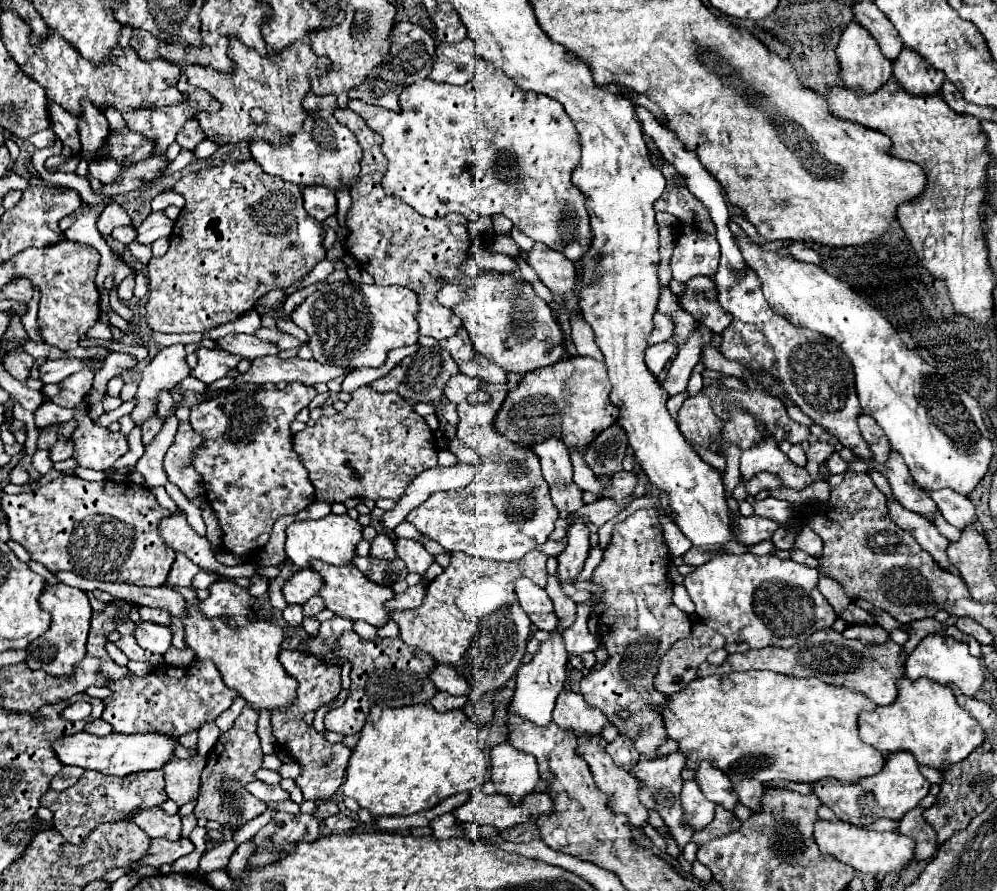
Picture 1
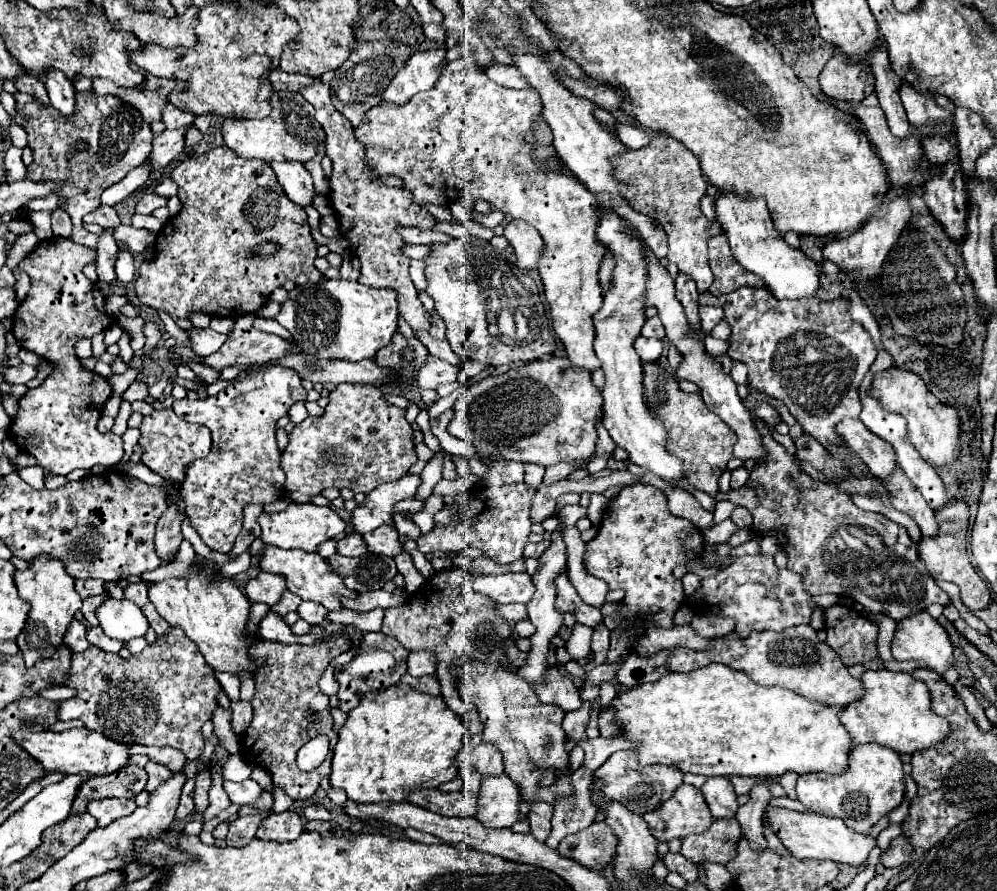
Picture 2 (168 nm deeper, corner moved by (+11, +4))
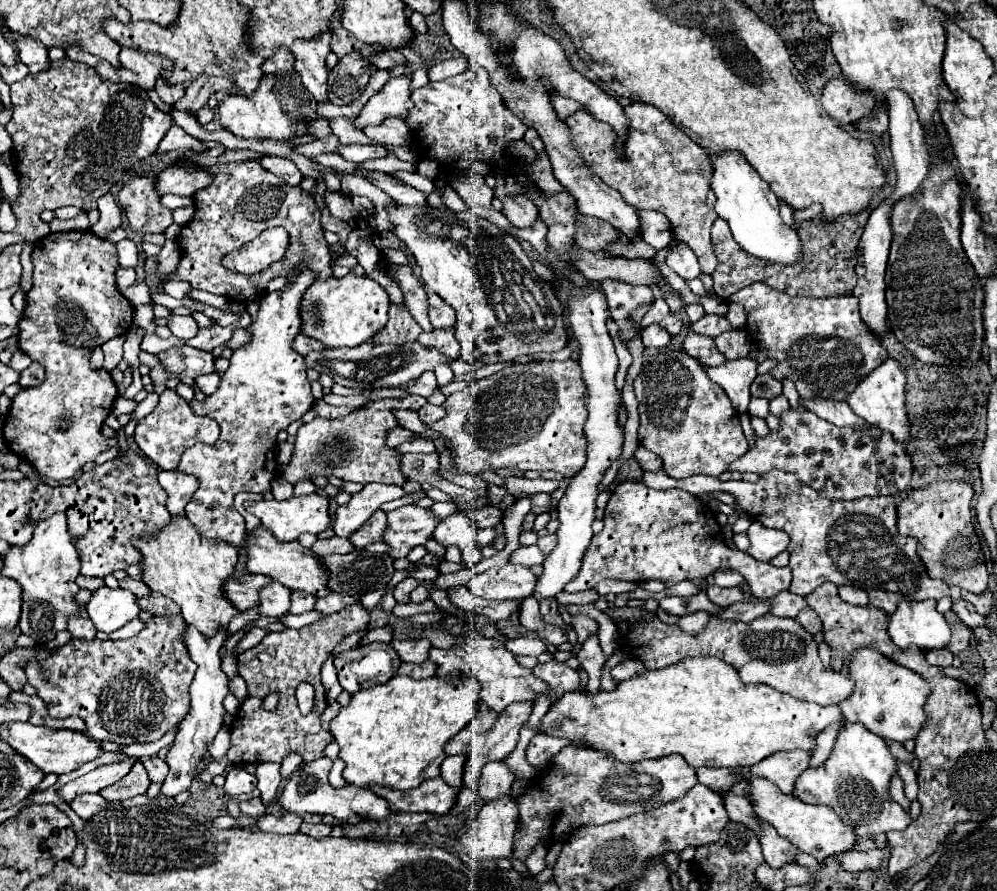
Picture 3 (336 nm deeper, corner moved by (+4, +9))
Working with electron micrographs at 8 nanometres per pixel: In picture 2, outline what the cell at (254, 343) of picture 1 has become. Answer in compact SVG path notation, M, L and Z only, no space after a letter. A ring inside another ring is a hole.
M193 328L193 330L189 330L189 334L191 334L191 342L195 344L197 356L209 356L215 350L219 350L223 346L223 342L227 342L227 334L219 334L211 328L205 328L205 330Z

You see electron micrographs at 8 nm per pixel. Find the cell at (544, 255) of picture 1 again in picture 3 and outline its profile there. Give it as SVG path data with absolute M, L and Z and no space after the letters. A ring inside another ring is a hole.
M510 197L510 201L504 201L502 213L514 227L532 227L538 217L536 205L524 197Z

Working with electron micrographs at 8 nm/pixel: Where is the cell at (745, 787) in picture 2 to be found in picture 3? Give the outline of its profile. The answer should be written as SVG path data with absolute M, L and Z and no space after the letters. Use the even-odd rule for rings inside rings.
M700 767L696 769L696 775L698 775L698 781L702 785L706 785L708 789L724 795L730 791L730 787L734 783L740 781L738 775L732 775L730 769L710 769L710 767Z

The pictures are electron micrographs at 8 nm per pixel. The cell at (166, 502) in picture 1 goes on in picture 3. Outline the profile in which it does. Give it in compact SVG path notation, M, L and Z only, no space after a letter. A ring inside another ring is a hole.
M178 469L174 471L160 471L158 483L168 493L168 511L172 515L184 515L184 507L198 489L198 479L194 475L186 475Z

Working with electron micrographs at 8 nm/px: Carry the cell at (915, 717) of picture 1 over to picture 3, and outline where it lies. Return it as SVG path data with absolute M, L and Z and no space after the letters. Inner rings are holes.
M860 649L852 655L848 669L856 687L854 693L840 703L844 719L850 723L862 723L872 733L898 743L914 739L926 725L924 703L930 695L928 683L918 673L900 667L898 663L878 653L878 649Z

